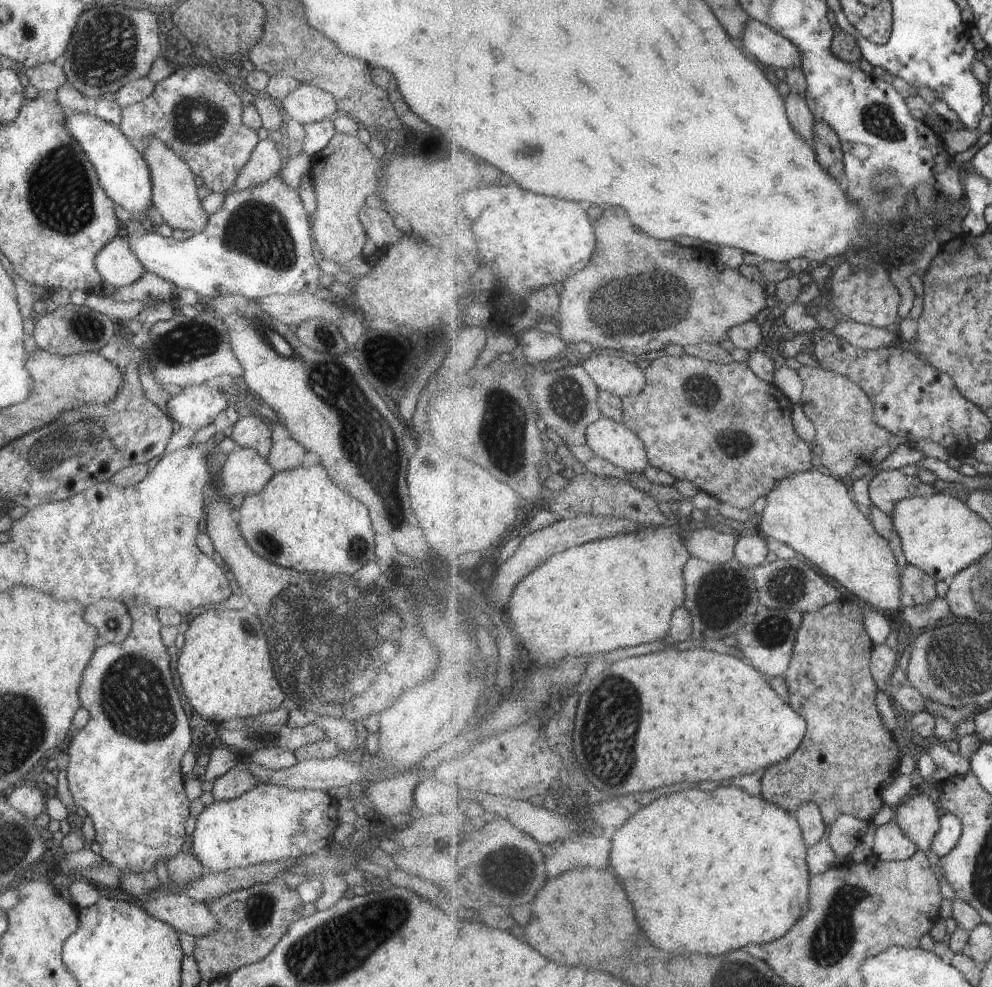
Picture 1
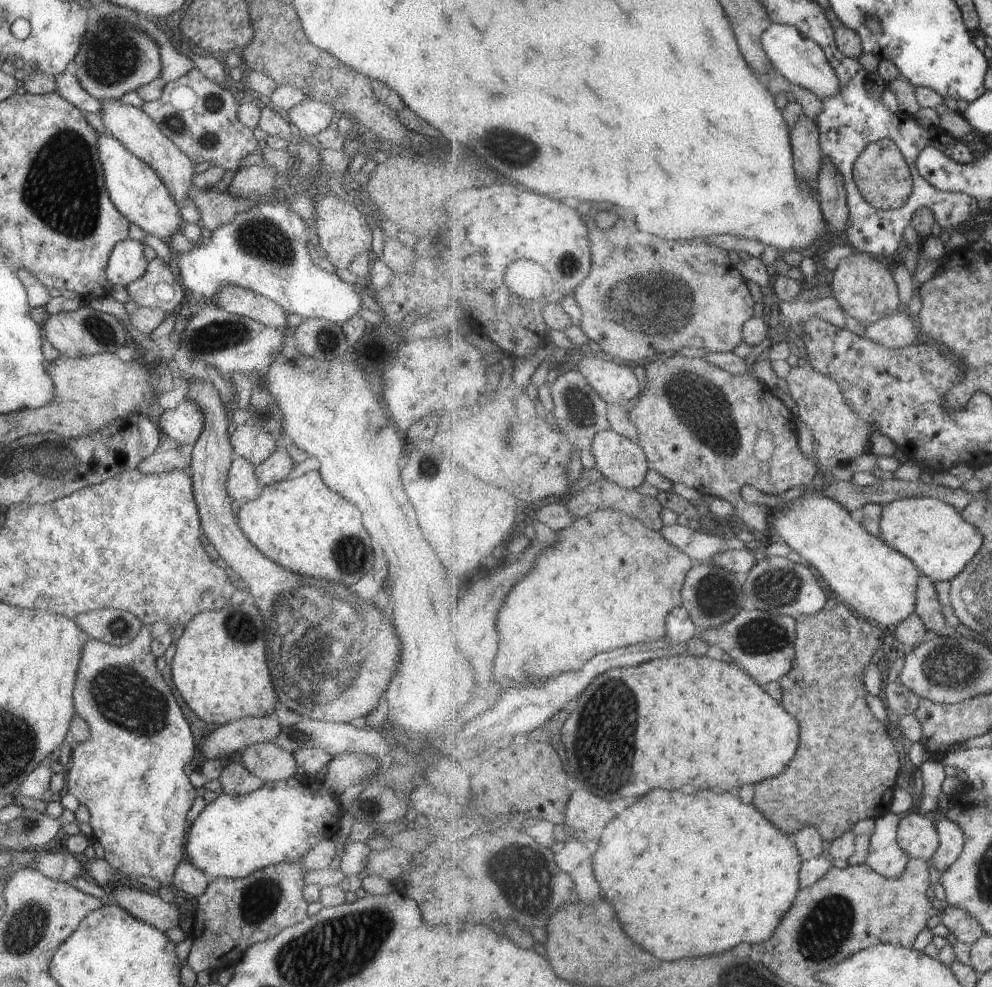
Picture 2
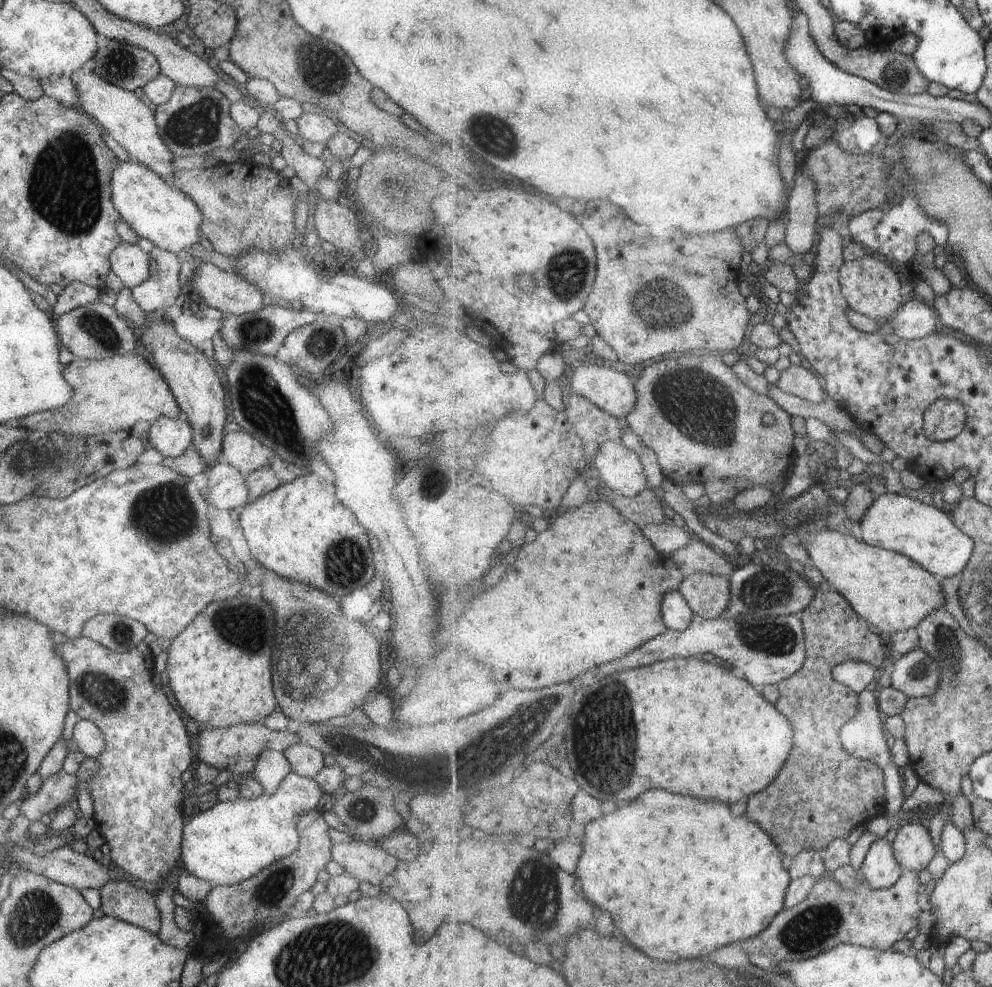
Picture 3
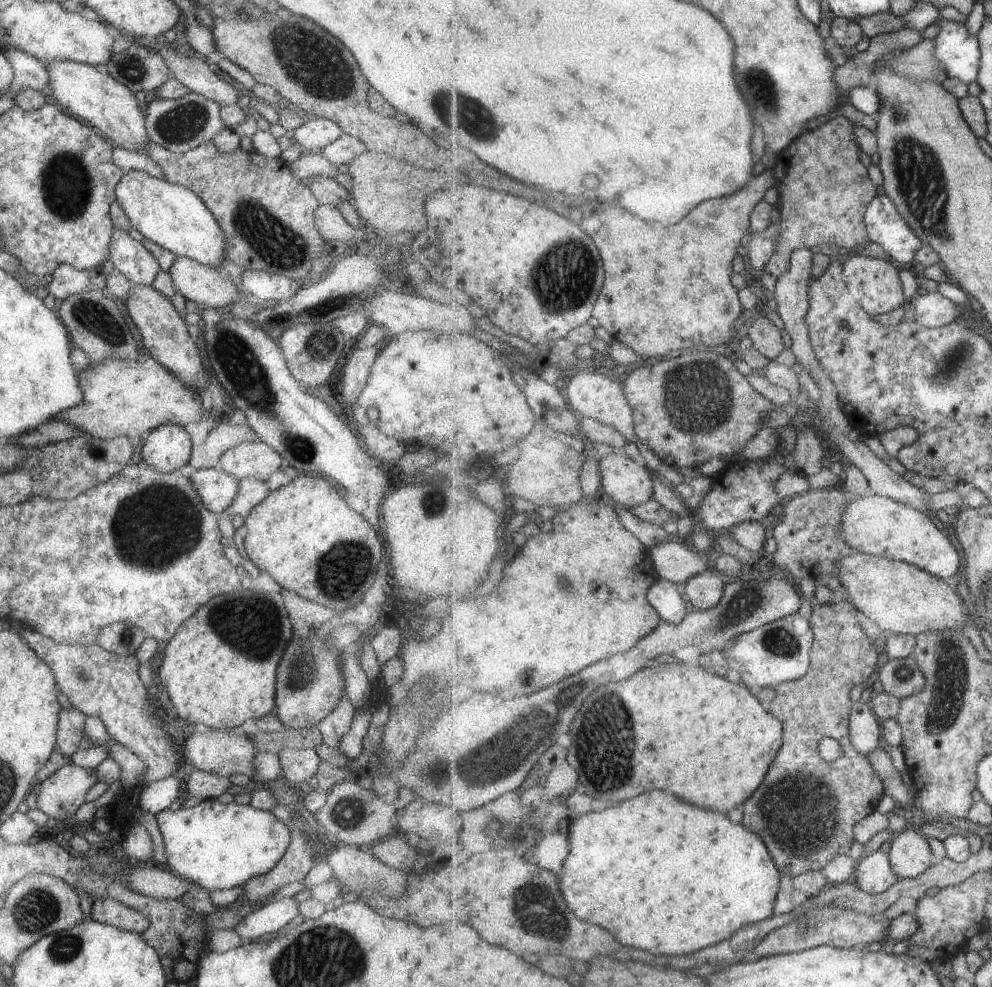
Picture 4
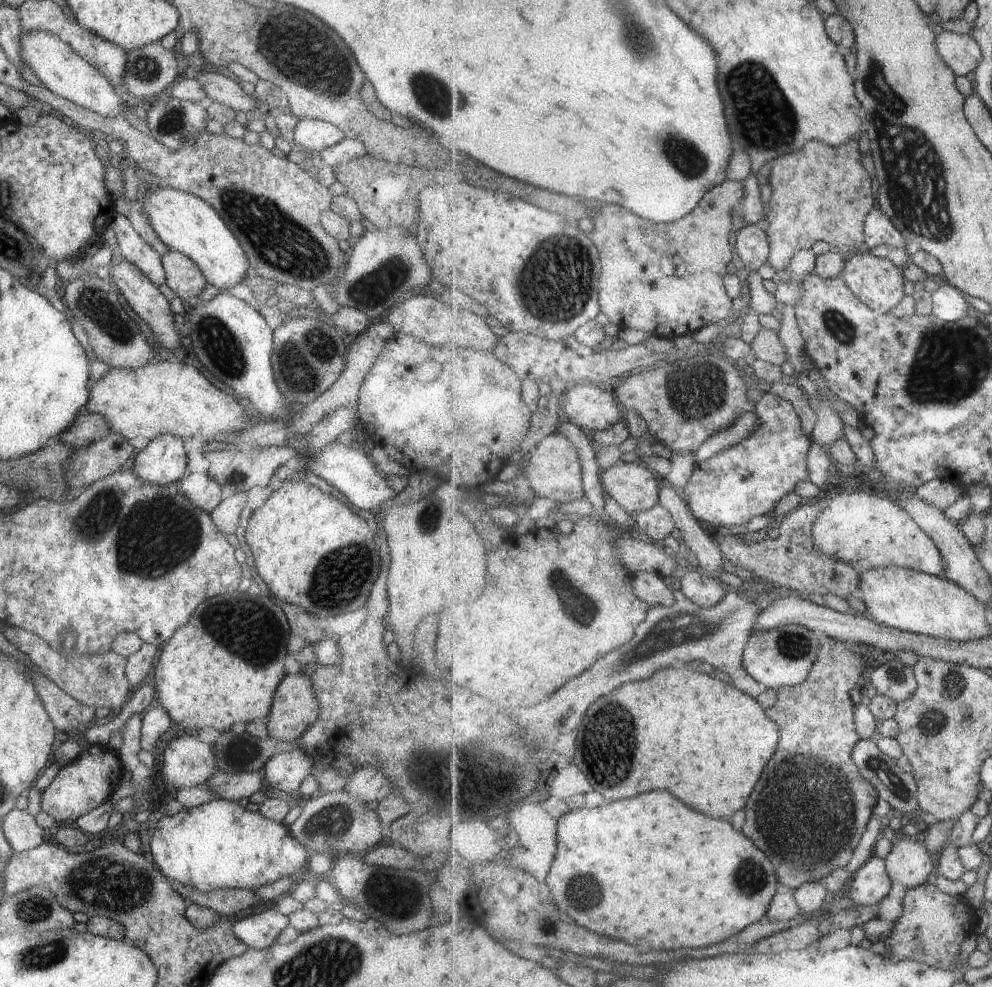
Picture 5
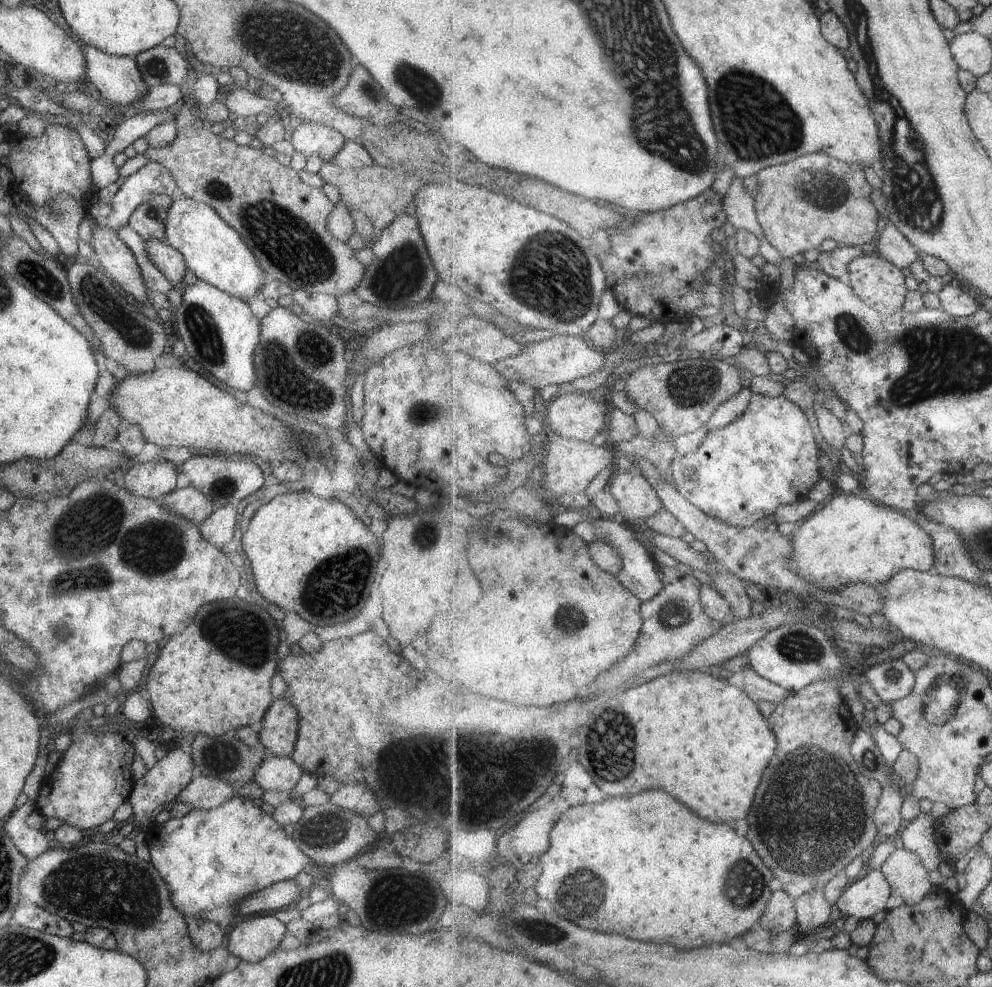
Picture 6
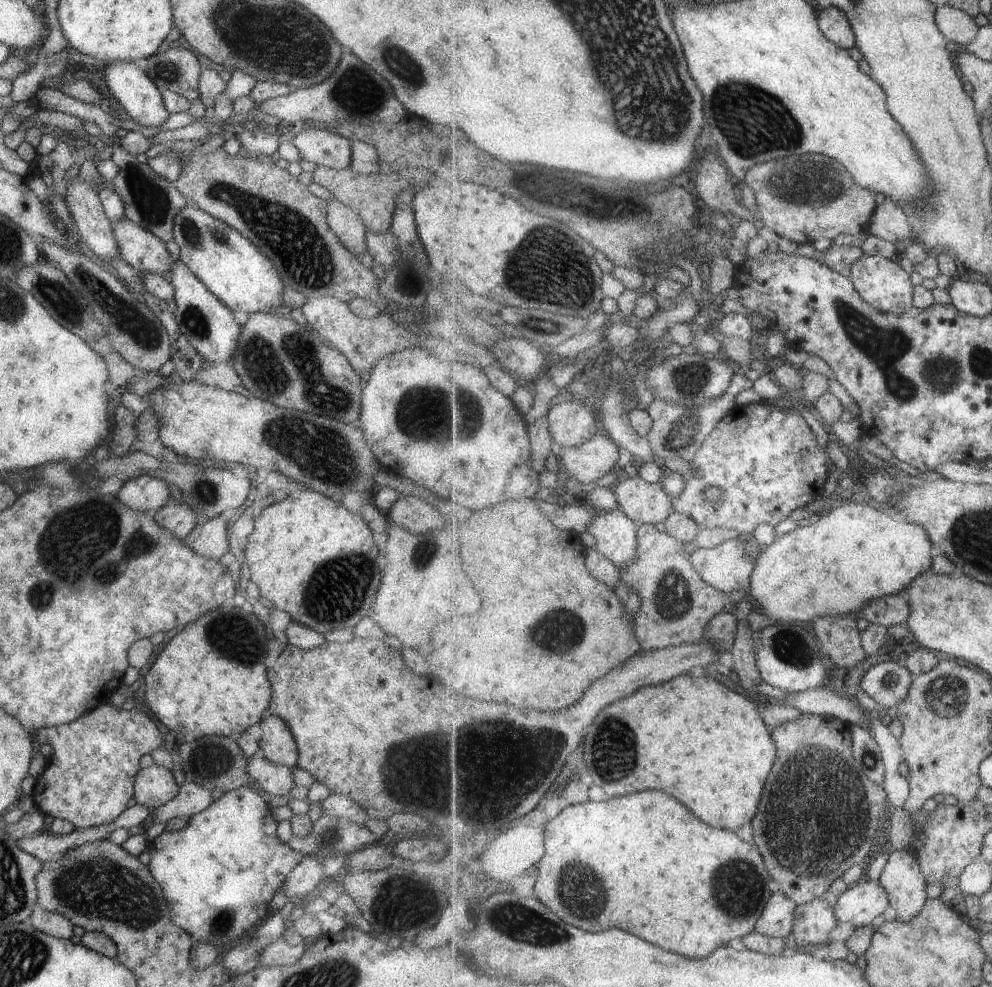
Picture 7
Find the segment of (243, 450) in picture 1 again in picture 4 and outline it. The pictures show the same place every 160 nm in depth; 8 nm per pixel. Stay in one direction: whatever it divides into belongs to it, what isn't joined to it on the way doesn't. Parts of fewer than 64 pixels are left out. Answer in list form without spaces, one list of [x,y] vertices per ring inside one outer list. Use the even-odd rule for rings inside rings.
[[[213,467],[191,471],[188,479],[201,502],[216,515],[229,506],[239,481],[232,474],[215,470]]]

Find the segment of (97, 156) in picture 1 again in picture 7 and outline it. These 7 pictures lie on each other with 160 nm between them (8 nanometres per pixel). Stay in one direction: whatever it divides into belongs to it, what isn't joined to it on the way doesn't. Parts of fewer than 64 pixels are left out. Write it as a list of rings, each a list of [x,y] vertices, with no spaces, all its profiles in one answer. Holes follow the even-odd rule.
[[[187,203],[174,216],[172,238],[178,246],[178,258],[213,296],[232,311],[247,314],[261,311],[276,315],[279,306],[283,306],[281,291],[284,284],[273,263],[250,240],[222,220]]]

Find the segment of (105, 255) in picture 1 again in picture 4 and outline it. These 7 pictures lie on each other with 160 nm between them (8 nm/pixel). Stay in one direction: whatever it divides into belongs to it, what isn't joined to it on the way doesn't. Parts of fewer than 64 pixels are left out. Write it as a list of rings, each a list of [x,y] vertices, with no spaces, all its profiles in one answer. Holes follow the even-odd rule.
[[[118,227],[112,230],[108,254],[114,268],[133,285],[149,286],[160,269],[157,259],[141,242]]]

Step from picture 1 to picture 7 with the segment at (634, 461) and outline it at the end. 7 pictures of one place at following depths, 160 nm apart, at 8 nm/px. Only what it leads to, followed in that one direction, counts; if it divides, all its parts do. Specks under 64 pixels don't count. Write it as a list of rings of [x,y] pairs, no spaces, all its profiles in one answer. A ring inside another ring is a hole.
[[[636,475],[621,477],[613,486],[620,509],[637,524],[664,523],[674,513],[673,499],[659,482],[651,483]]]

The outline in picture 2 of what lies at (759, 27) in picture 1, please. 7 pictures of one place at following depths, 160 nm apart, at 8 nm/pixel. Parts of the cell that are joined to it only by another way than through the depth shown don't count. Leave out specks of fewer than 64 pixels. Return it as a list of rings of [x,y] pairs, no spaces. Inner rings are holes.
[[[775,23],[762,36],[762,43],[777,73],[779,72],[793,85],[809,89],[822,101],[836,97],[840,93],[838,74],[831,66],[825,51],[815,39],[804,35],[796,26]]]

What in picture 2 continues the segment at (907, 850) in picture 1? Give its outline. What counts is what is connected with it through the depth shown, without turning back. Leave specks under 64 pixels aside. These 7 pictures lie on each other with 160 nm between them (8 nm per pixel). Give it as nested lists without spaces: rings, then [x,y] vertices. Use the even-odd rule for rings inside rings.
[[[888,812],[876,820],[876,830],[870,837],[870,851],[865,863],[887,878],[903,876],[911,860],[898,844],[901,820],[902,816]]]

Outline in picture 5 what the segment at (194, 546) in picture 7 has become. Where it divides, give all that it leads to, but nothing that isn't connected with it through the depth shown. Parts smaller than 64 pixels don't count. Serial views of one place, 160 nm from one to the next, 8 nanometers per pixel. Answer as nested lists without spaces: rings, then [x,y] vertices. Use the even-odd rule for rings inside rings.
[[[245,491],[228,492],[210,512],[215,528],[224,535],[233,534],[238,527],[238,516],[245,506]]]

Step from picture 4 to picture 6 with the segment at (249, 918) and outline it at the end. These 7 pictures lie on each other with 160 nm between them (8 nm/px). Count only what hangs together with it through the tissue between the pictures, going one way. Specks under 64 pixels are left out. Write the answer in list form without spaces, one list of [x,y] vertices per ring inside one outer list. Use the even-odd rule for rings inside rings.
[[[267,914],[249,920],[238,919],[229,932],[226,949],[241,961],[254,963],[277,949],[285,933],[285,925]]]

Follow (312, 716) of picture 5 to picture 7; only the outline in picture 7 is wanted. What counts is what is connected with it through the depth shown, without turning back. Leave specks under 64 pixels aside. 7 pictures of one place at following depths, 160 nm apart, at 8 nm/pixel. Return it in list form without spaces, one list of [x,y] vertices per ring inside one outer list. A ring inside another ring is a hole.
[[[264,714],[259,720],[260,738],[258,747],[269,762],[289,767],[296,766],[297,745],[291,731],[279,717]]]

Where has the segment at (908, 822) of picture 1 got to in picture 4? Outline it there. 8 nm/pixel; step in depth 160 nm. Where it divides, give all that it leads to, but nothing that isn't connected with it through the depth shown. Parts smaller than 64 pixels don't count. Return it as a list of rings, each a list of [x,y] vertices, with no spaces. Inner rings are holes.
[[[904,828],[892,838],[890,863],[899,879],[914,879],[930,870],[936,858],[927,838],[919,831]]]

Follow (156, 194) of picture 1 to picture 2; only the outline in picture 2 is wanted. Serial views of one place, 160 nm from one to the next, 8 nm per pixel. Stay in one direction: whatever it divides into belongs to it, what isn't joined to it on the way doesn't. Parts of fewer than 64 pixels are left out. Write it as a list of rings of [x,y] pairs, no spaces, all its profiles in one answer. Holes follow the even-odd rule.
[[[117,99],[101,100],[101,116],[106,131],[119,140],[133,156],[139,158],[149,166],[161,184],[165,186],[167,194],[171,196],[171,200],[178,206],[187,203],[187,190],[191,188],[193,176],[193,163],[187,156],[184,156],[179,148],[176,148],[161,132],[159,128],[147,118],[147,114],[143,113],[139,108],[134,108],[129,104],[122,104]]]

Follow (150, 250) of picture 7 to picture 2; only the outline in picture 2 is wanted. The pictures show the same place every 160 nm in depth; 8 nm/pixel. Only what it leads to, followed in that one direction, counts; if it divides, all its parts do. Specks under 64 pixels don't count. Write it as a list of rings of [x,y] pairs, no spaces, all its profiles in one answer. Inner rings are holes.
[[[223,285],[215,292],[210,302],[218,309],[234,315],[241,315],[270,327],[285,327],[287,312],[284,311],[283,308],[278,304],[275,304],[272,300],[269,300],[256,292],[247,290],[246,288],[241,288],[240,286]]]

